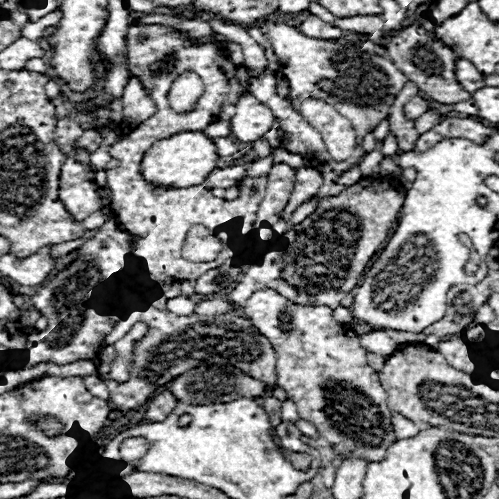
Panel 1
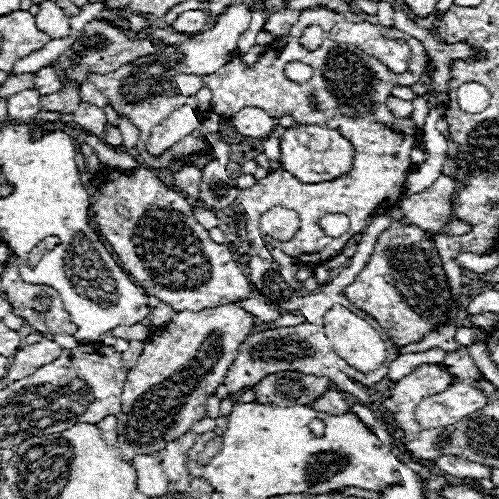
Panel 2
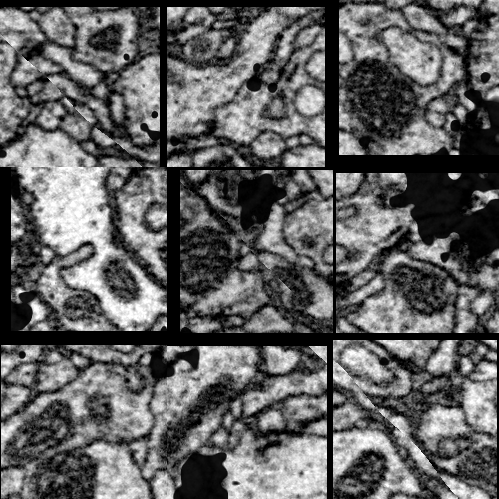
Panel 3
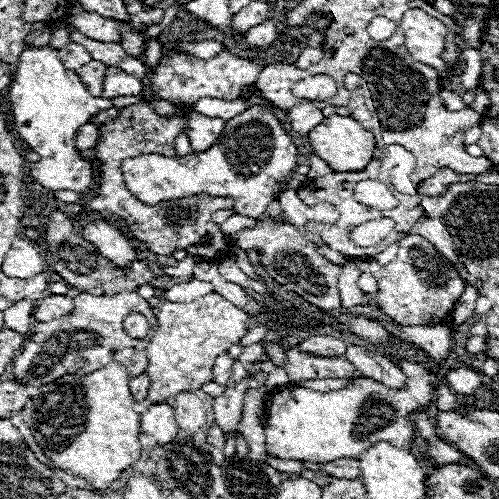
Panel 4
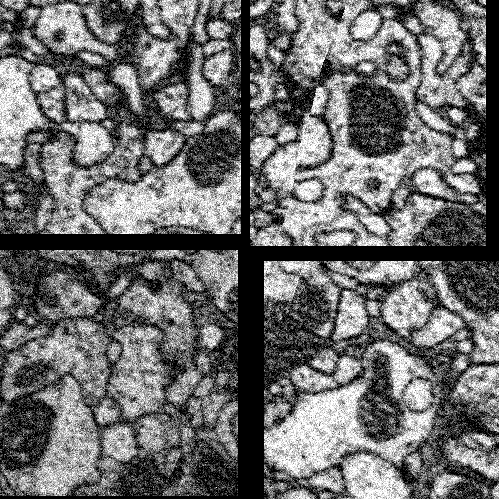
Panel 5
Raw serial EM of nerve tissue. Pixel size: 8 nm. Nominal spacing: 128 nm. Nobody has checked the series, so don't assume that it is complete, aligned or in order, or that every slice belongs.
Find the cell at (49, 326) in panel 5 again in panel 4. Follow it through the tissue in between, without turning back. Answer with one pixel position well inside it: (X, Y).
(55, 306)

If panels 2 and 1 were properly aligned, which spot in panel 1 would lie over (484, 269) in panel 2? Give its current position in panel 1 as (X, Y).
(21, 269)

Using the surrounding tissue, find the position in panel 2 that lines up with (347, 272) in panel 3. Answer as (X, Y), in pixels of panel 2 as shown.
(325, 244)

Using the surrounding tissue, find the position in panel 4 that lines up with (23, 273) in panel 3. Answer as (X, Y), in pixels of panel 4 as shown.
(16, 224)

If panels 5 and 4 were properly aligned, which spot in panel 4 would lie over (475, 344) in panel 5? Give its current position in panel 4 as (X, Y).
(478, 324)

